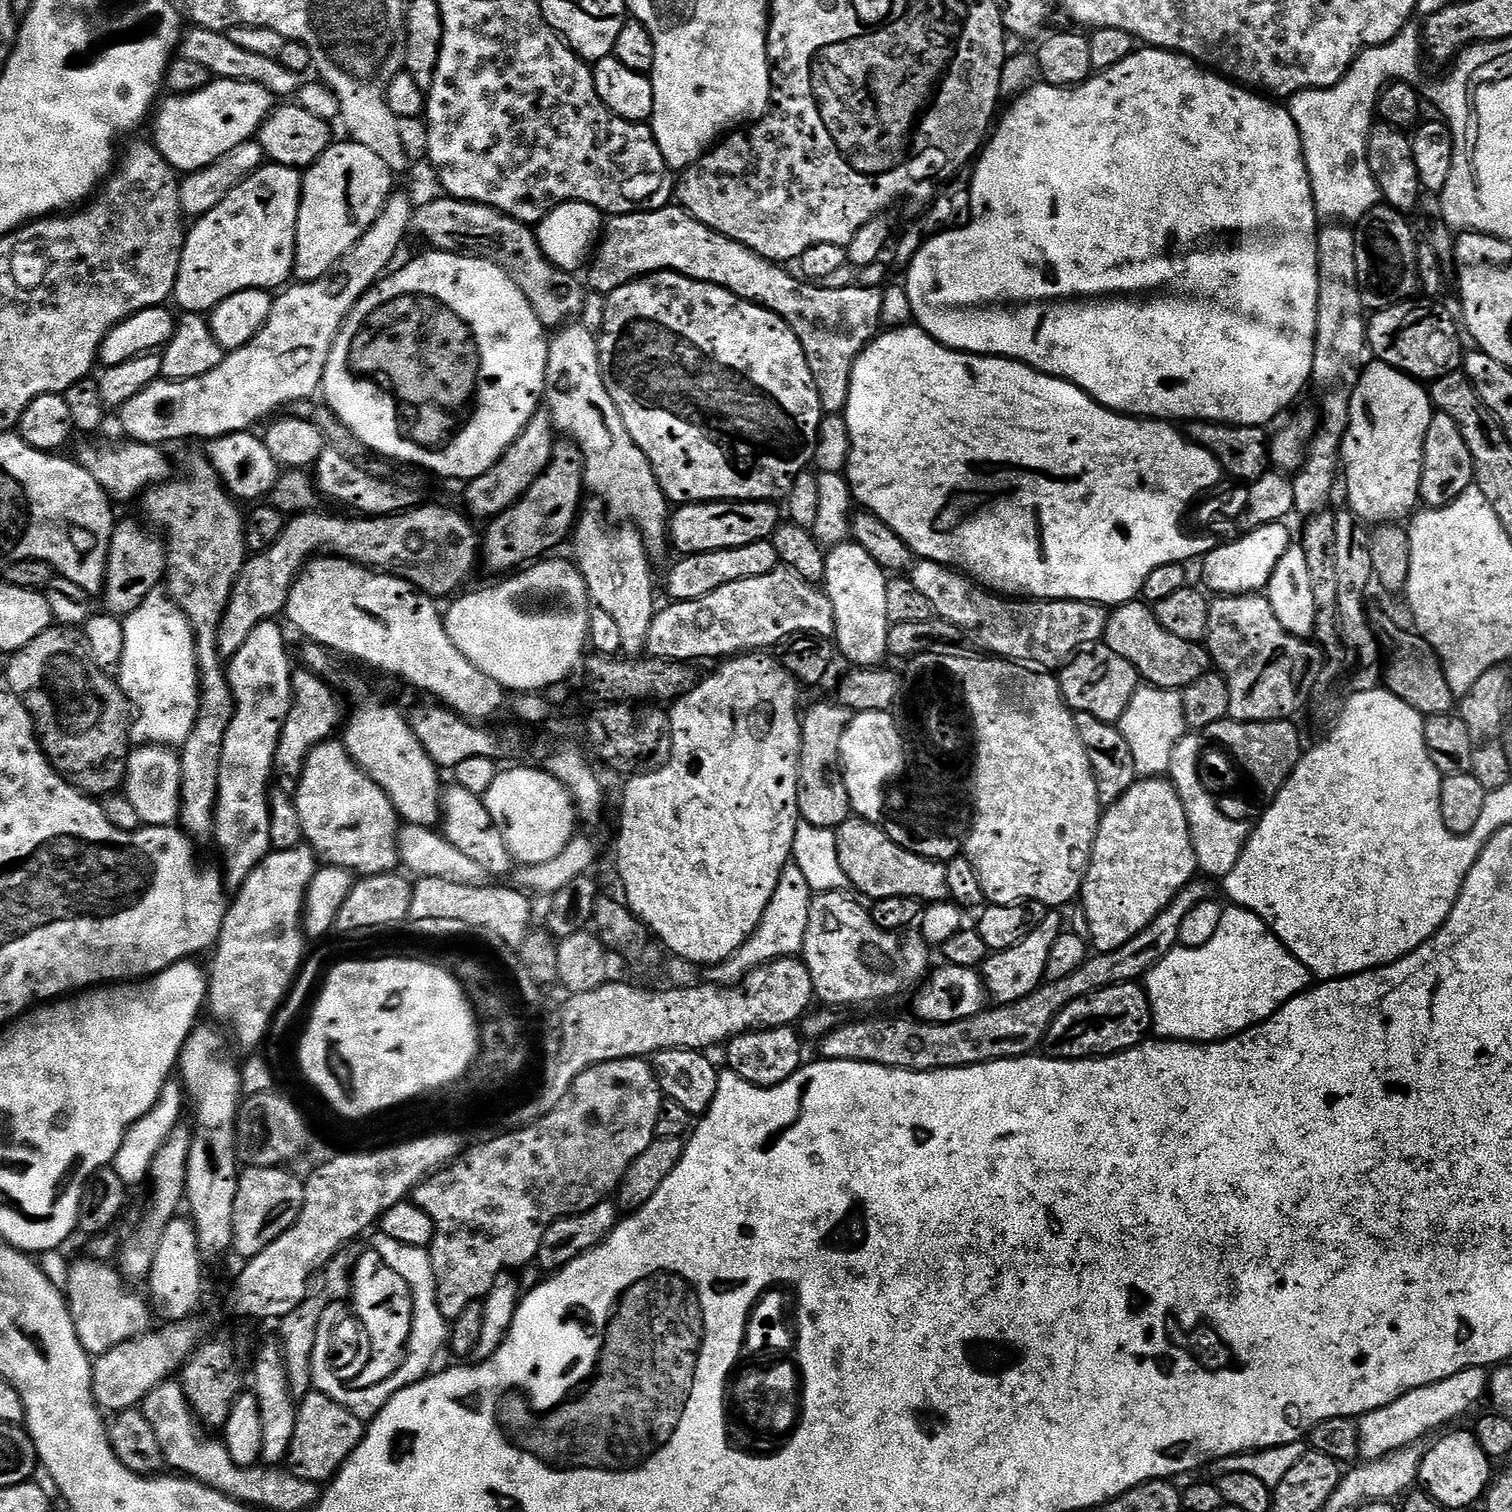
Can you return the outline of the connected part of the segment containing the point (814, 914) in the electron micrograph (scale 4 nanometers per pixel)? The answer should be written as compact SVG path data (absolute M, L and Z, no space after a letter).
M822 892L812 898L802 959L810 970L815 999L819 1003L821 1000L824 1003L821 1005L824 1006L835 1006L837 1009L852 1008L855 1004L880 1004L883 1000L894 999L895 996L907 997L924 983L930 972L930 946L919 931L884 932L874 926L871 911L865 905L863 908L859 899L856 900L851 900L844 892Z

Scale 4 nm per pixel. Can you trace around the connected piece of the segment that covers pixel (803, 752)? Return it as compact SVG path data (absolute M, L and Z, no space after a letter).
M824 700L800 722L800 773L798 774L798 810L800 820L821 830L835 830L853 815L850 794L846 790L844 774L840 766L842 734L850 726L854 713L845 704Z

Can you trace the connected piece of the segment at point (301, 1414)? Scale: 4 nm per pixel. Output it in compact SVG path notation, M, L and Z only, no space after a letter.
M313 1390L299 1401L294 1442L290 1442L286 1467L306 1482L323 1485L339 1472L340 1467L350 1458L350 1454L354 1454L365 1431L366 1424L361 1417L331 1400L326 1393Z

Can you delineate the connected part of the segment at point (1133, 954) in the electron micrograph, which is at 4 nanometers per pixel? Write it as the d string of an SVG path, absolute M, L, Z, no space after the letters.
M1204 878L1192 879L1185 888L1178 890L1178 894L1174 894L1174 898L1160 911L1158 918L1154 918L1154 922L1150 922L1150 926L1146 926L1146 930L1134 934L1134 938L1130 938L1130 942L1118 946L1118 950L1089 955L1088 961L1082 966L1078 966L1078 970L1074 970L1074 974L1069 974L1067 978L1047 981L1030 994L1026 994L1026 998L1015 1000L1012 1004L989 1007L987 1010L979 1012L974 1018L966 1018L949 1024L925 1024L916 1018L911 1018L912 1020L856 1020L853 1024L841 1023L826 1035L819 1037L819 1055L826 1060L877 1064L887 1068L901 1068L907 1072L937 1072L943 1068L969 1068L975 1064L989 1064L991 1060L1017 1060L1020 1056L1033 1055L1043 1045L1044 1036L1048 1033L1048 1028L1054 1022L1054 1018L1062 1010L1066 1010L1066 1006L1070 1006L1070 1002L1115 984L1143 981L1148 972L1154 970L1154 966L1158 966L1158 962L1162 962L1162 958L1166 958L1166 954L1170 954L1172 949L1177 947L1178 930L1182 926L1186 914L1190 914L1190 910L1194 910L1194 906L1213 899L1214 893L1207 883L1211 884Z

